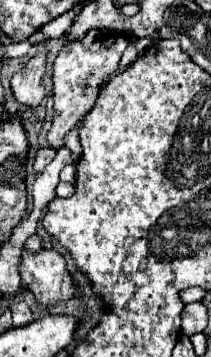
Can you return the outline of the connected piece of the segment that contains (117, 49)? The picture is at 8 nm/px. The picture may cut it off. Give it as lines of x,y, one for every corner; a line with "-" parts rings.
107,34
97,38
89,48
83,46
81,40
69,40
65,44
65,48
59,52
59,56
55,58
53,64
53,98
55,98
55,116
53,116
53,126
51,132
47,134
47,142
53,148
61,148
63,146
63,136
75,126
75,122
93,108
95,98
99,94
99,86
103,82
103,78
111,72
117,70
119,58
125,52
125,48
129,44
135,44
137,52
143,54
153,40
149,38
127,38
125,34

